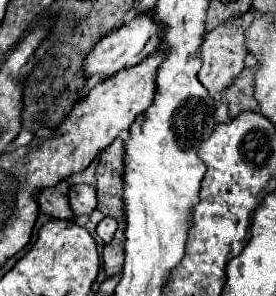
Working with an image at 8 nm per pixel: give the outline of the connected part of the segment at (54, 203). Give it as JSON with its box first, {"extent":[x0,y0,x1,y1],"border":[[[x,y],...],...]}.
{"extent":[38,181,74,219],"border":[[[66,181],[58,183],[58,187],[50,187],[50,189],[42,189],[38,195],[38,205],[40,205],[40,211],[50,215],[52,219],[74,219],[74,213],[70,209],[70,203],[68,203],[68,185]]]}

